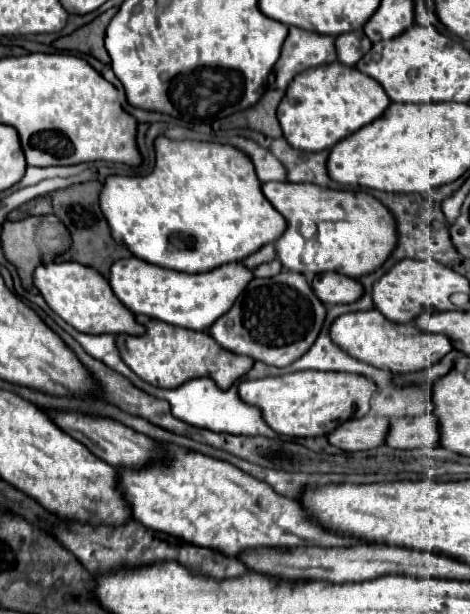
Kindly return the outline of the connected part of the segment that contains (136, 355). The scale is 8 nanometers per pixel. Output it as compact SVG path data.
M137 315L137 321L145 325L147 333L141 337L135 335L117 335L117 349L121 359L147 383L163 389L175 389L181 383L195 377L211 377L219 389L229 389L239 377L243 377L251 367L253 359L245 355L235 355L217 345L213 337L205 331L191 331L185 327L175 327L151 317Z

